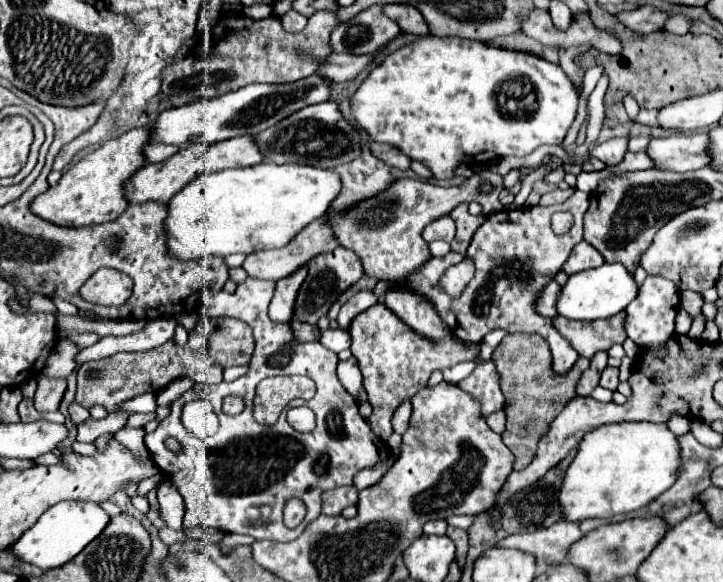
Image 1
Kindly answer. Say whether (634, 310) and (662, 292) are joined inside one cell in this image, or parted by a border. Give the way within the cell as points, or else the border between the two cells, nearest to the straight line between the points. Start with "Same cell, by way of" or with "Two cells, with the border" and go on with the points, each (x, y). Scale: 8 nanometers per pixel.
Same cell, by way of (647, 303)

